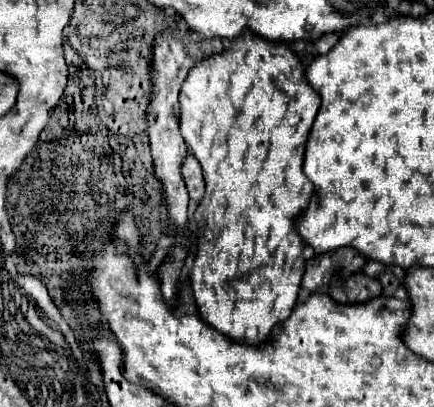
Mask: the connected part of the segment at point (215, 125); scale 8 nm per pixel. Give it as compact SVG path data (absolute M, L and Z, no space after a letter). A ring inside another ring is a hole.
M246 31L232 41L228 51L200 61L190 71L180 91L180 107L182 137L200 161L206 183L204 197L192 217L198 225L198 243L196 261L188 273L198 315L228 339L260 347L268 341L272 327L290 317L298 299L304 243L294 229L294 217L308 205L314 191L312 181L302 171L302 163L320 97L306 83L304 69L288 45L264 41ZM202 225L210 225L210 237L206 237Z

